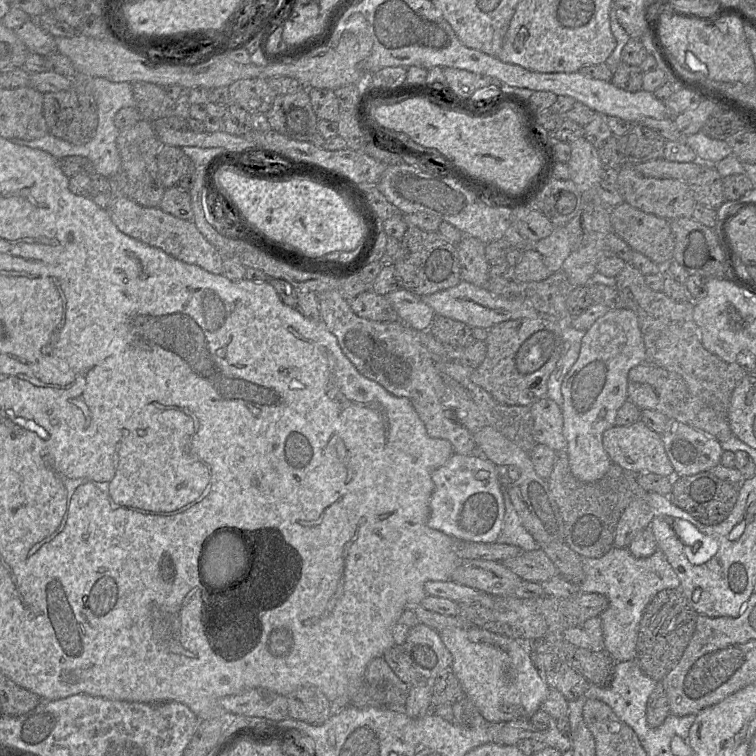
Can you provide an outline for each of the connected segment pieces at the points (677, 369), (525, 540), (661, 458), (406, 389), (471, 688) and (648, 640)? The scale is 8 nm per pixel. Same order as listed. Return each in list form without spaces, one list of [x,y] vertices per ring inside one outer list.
[[[626,263],[615,280],[621,305],[637,316],[645,344],[645,363],[679,374],[688,386],[683,423],[724,442],[733,435],[728,422],[730,399],[747,372],[737,363],[723,361],[702,345],[693,317],[695,303],[679,303],[663,291],[655,292],[645,284],[644,278],[637,268]]]
[[[503,488],[502,492],[505,503],[505,514],[502,531],[497,543],[517,546],[524,552],[538,550],[539,544],[523,526],[505,488]]]
[[[642,421],[628,426],[613,426],[603,433],[603,447],[613,464],[635,475],[653,473],[674,478],[674,468],[665,452],[661,435]]]
[[[340,290],[317,293],[317,298],[320,319],[324,322],[326,328],[337,338],[343,354],[359,373],[380,384],[392,395],[408,398],[424,423],[427,434],[431,438],[449,441],[456,454],[471,455],[476,448],[474,435],[450,414],[450,410],[446,410],[442,405],[445,384],[436,370],[434,360],[430,357],[430,354],[419,339],[420,331],[412,329],[401,321],[376,322],[357,316],[350,307],[349,299]]]
[[[478,626],[446,628],[440,637],[453,656],[451,671],[486,721],[529,719],[546,700],[550,687],[532,662],[526,644]]]
[[[679,588],[666,589],[654,596],[644,609],[633,659],[645,675],[661,682],[678,664],[694,634],[697,616]]]

